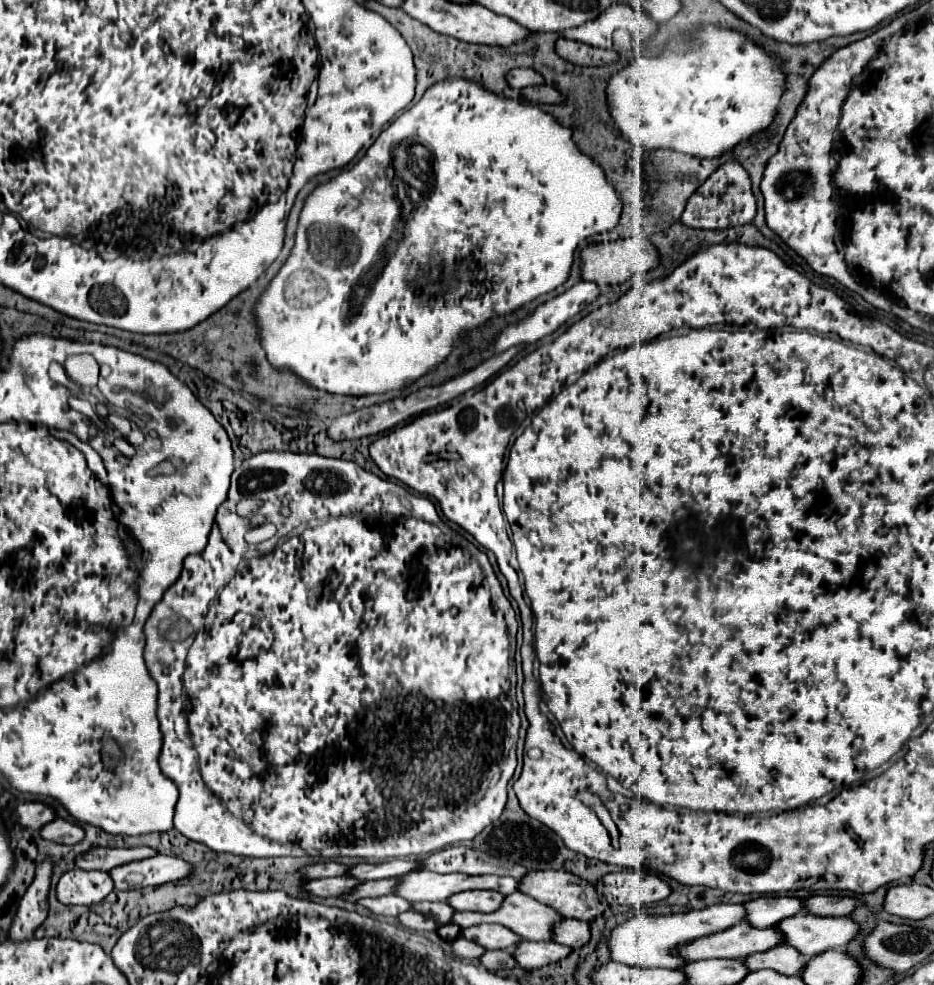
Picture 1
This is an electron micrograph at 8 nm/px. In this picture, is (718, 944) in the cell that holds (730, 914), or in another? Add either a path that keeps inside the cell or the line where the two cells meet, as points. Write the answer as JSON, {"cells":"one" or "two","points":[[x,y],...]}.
{"cells":"two","points":[[691,943],[709,935],[719,934],[721,931],[726,931],[729,927],[734,927],[737,923],[742,923],[746,920]]}

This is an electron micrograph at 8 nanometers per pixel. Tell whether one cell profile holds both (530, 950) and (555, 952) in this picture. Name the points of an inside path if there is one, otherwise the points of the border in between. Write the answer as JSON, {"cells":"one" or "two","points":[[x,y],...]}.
{"cells":"one","points":[[542,952]]}

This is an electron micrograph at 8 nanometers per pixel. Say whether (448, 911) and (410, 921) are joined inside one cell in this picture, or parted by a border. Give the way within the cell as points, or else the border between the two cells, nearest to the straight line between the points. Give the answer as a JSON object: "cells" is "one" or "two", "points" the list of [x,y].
{"cells":"two","points":[[413,910],[418,911],[419,913],[426,915],[427,917],[432,917],[433,919],[435,919],[435,921],[438,921],[442,926]]}

